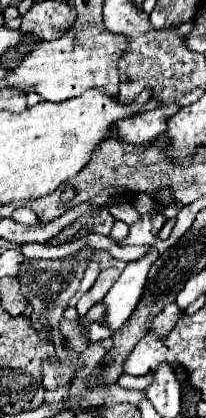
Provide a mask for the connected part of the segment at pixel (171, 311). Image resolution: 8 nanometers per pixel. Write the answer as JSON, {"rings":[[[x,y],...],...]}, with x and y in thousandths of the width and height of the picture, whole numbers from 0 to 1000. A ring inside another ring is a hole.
{"rings":[[[854,725],[806,730],[806,734],[738,763],[728,797],[748,797],[757,806],[796,806],[796,801],[816,801],[816,797],[845,787],[845,778],[864,773],[874,758],[883,758],[883,739],[874,739]]]}

